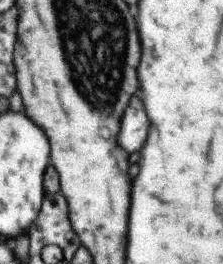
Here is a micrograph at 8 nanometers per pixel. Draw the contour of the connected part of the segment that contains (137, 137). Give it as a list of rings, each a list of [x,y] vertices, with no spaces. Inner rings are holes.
[[[135,95],[123,115],[121,121],[121,133],[119,133],[119,145],[125,147],[127,153],[139,151],[145,145],[149,133],[149,119],[145,115],[141,99]]]

